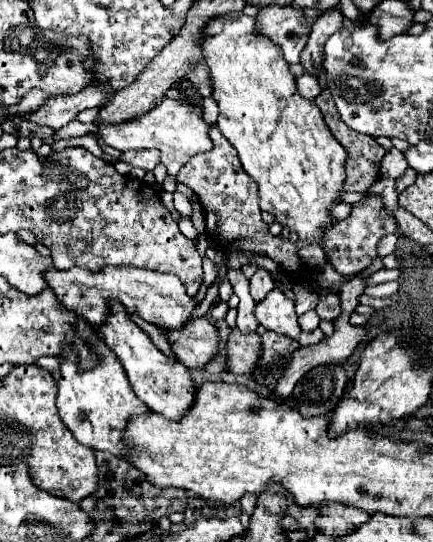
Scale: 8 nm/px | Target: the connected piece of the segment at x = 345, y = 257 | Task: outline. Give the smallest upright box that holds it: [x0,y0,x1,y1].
[325,195,397,275]

